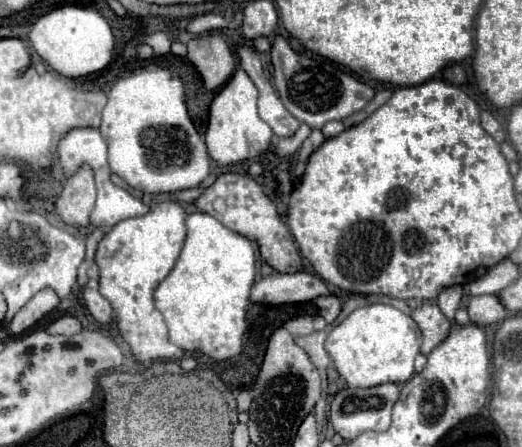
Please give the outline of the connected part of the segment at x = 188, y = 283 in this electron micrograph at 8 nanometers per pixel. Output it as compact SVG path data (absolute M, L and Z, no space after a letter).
M191 213L187 217L187 239L183 251L173 267L173 271L159 283L155 289L155 307L161 311L167 329L169 341L179 345L185 351L201 351L217 361L235 357L241 353L243 336L247 330L246 310L249 306L249 289L255 281L255 273L259 267L258 250L249 239L229 231L217 219L205 213Z

